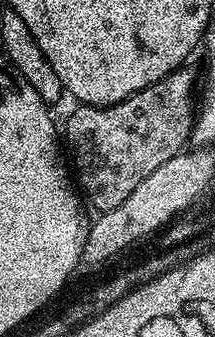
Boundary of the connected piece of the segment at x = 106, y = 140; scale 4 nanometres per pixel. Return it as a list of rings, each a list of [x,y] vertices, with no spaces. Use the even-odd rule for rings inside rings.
[[[187,66],[177,68],[165,78],[153,82],[153,86],[145,86],[145,90],[134,92],[132,96],[116,104],[104,108],[79,104],[68,114],[65,148],[73,165],[74,179],[86,203],[90,207],[92,204],[96,213],[108,212],[113,210],[113,206],[121,206],[121,202],[125,202],[125,198],[129,198],[134,188],[140,182],[145,182],[145,178],[149,178],[149,174],[153,174],[157,166],[169,162],[169,158],[184,151],[186,144],[183,143],[192,137],[197,115],[196,101],[191,101],[191,95],[194,92],[196,95],[197,92],[197,80],[195,84],[195,76],[189,69]]]

